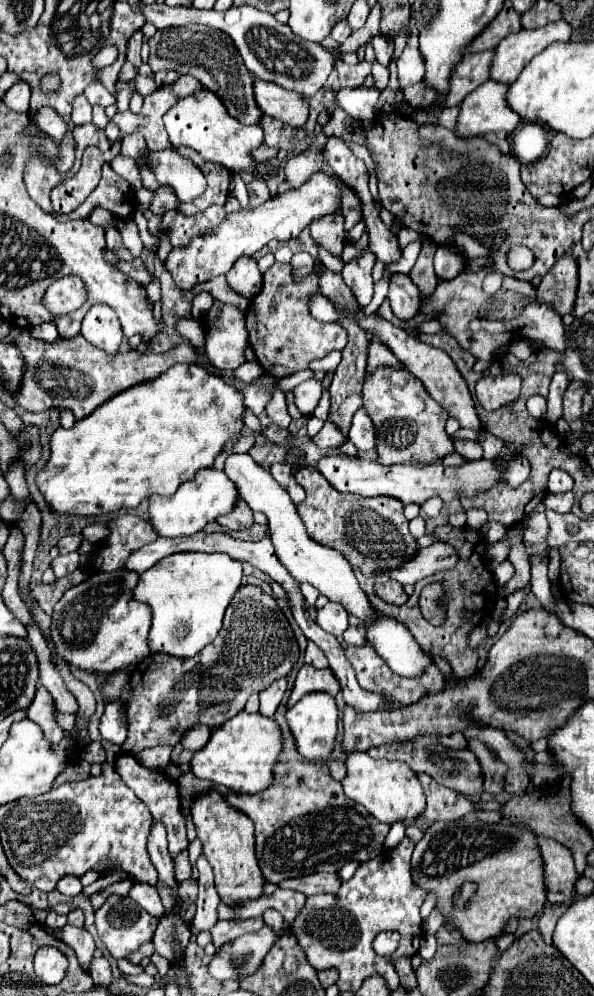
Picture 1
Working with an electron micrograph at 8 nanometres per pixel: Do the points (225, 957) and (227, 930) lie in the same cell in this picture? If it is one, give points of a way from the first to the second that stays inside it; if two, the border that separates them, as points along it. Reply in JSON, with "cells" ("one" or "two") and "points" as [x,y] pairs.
{"cells":"two","points":[[217,950],[225,943],[234,941],[238,936],[258,931],[264,924]]}

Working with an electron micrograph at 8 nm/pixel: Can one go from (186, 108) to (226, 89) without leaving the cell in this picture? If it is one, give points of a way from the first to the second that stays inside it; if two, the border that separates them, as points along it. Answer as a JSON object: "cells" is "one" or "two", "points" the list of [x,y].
{"cells":"two","points":[[206,88],[217,95],[218,98],[221,98],[229,115],[247,125],[259,124]]}

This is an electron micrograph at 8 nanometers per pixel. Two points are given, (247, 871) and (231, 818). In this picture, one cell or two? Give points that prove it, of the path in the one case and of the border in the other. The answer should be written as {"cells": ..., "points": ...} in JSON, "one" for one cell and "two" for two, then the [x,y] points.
{"cells":"one","points":[[245,836]]}

